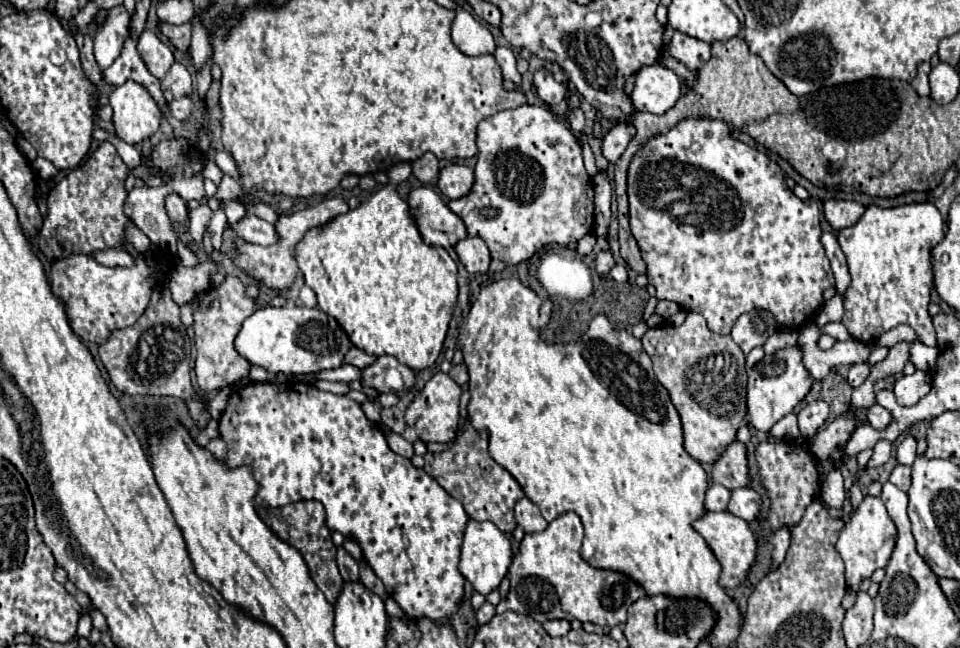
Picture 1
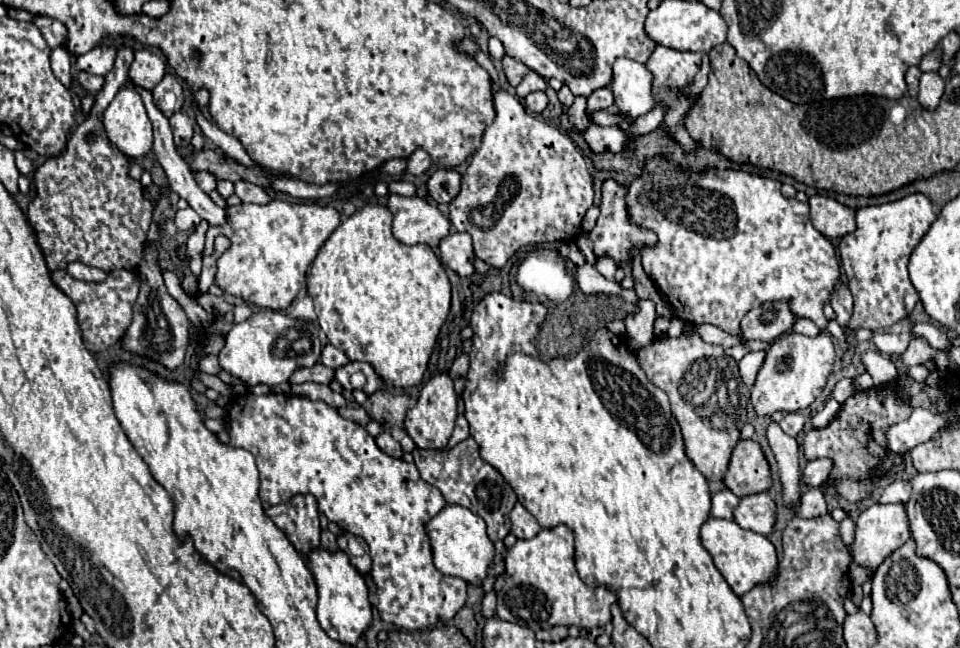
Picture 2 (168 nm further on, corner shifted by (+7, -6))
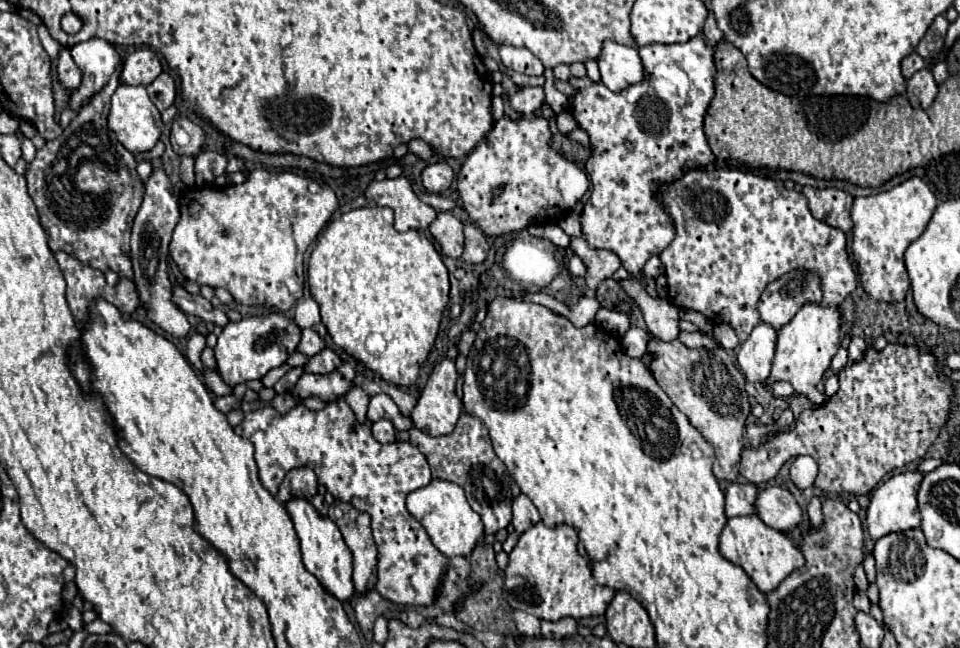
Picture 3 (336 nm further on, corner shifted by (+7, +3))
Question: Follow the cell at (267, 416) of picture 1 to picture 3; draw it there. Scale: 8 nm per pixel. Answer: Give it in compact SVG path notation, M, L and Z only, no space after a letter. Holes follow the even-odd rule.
M339 398L319 412L311 412L305 404L297 404L285 416L265 406L247 412L235 432L253 442L259 480L273 496L291 468L311 466L319 476L319 484L325 484L335 500L349 502L371 516L373 538L379 550L375 588L383 598L397 604L431 604L449 558L429 542L429 534L421 530L421 524L405 508L407 494L431 482L429 464L409 442L377 442L371 436L369 424L351 432L353 422L353 410Z

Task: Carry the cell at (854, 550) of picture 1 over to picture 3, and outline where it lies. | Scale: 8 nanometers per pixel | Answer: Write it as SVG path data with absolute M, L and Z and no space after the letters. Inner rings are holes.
M919 470L903 472L897 476L891 476L887 482L883 482L881 486L877 486L873 490L871 504L867 508L867 526L869 526L869 534L873 540L877 540L885 534L891 534L891 532L901 532L901 530L919 526L921 516L919 516L919 508L917 508L917 490L919 490L923 476L925 474Z

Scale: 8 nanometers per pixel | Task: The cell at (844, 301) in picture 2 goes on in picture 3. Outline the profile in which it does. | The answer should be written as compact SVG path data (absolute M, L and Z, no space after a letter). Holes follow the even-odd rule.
M853 338L849 344L849 362L861 362L865 356L865 340L863 338Z

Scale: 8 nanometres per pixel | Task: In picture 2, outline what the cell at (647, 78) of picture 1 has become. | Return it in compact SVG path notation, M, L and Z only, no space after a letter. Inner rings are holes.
M617 59L613 63L613 83L609 87L617 109L631 119L647 115L657 105L653 95L653 73L643 63Z

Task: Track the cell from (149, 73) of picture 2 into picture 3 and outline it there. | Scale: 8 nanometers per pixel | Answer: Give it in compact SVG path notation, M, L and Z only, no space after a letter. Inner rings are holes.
M139 48L133 54L129 54L123 62L123 70L121 70L121 84L141 84L147 86L149 82L153 82L159 74L163 72L161 62L157 58L157 54L153 50L147 48Z

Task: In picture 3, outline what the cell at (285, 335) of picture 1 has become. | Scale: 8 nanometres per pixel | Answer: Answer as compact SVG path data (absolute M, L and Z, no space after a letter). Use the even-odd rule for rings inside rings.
M269 312L267 316L247 316L239 322L229 322L223 328L215 346L217 374L229 386L261 380L271 368L281 366L287 360L287 356L295 352L299 338L299 326L279 312Z

